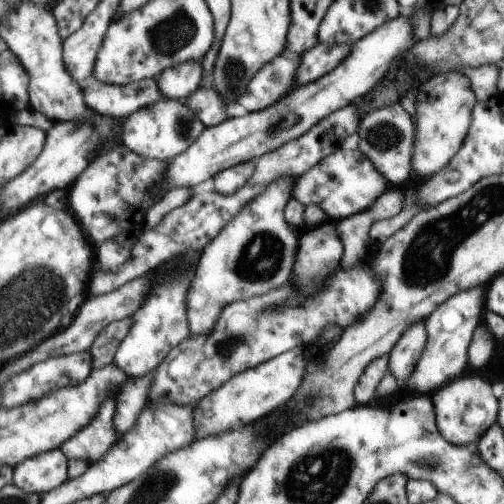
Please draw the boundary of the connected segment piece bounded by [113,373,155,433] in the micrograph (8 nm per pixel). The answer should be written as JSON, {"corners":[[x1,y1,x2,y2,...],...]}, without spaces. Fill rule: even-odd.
{"corners":[[154,373,148,374,146,378,128,378,128,384,120,389,116,397,118,405,114,413,114,430,116,432,130,432,132,426,140,420,147,405,147,397,150,396]]}

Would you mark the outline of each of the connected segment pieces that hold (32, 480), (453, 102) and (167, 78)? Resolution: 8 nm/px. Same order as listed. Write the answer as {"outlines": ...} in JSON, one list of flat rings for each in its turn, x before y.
{"outlines":[[[62,450,38,454,13,468,12,485,28,494,50,493,68,482,69,459]],[[452,71,432,76,418,87,416,95,416,131,412,150,412,174,414,181,423,182,440,172,458,154,470,128,472,110,477,98,466,74]],[[185,62,163,70,155,79,164,98,182,100,200,87,204,68,200,62]]]}

